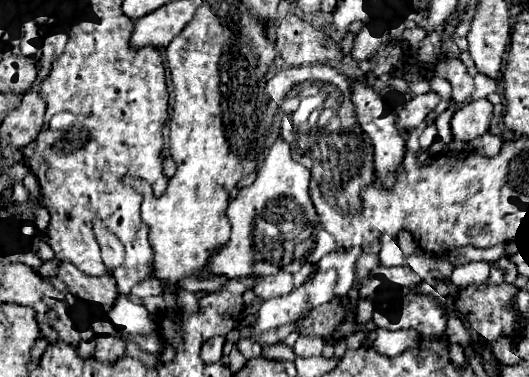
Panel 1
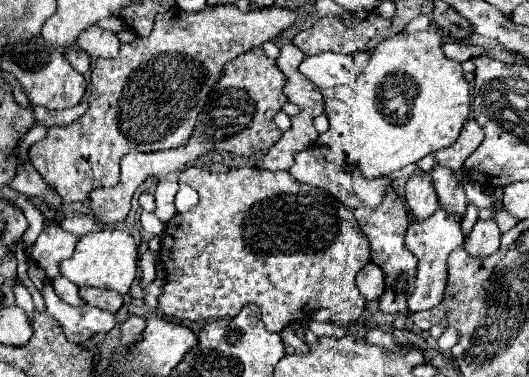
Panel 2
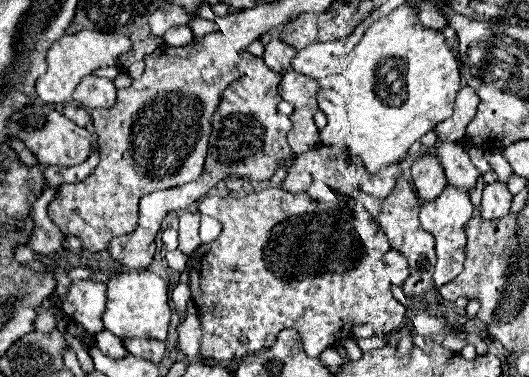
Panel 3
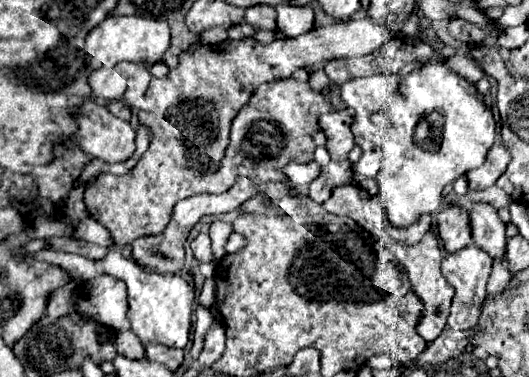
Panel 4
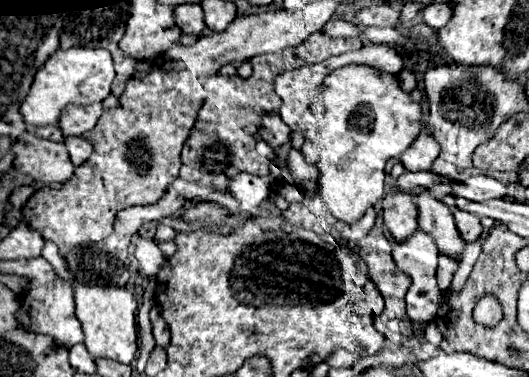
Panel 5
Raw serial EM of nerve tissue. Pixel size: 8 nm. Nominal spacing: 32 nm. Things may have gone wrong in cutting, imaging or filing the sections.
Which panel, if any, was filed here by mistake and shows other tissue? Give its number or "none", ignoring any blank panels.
1

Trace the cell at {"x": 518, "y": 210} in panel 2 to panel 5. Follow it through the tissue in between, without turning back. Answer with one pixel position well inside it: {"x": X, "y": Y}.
{"x": 478, "y": 188}

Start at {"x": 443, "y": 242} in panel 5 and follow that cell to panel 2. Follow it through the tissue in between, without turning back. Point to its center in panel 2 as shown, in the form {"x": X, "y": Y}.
{"x": 448, "y": 185}

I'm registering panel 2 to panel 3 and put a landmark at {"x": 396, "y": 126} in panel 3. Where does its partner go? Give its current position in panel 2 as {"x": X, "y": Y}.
{"x": 396, "y": 144}

